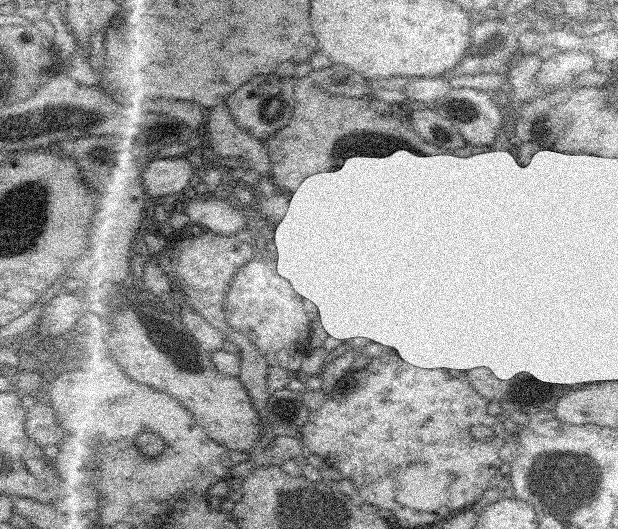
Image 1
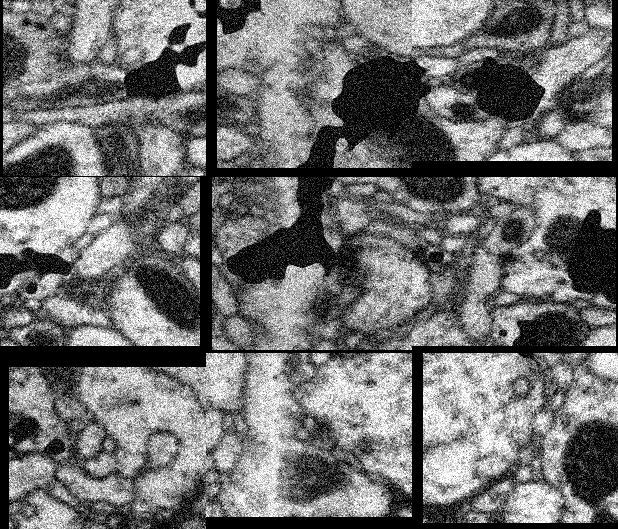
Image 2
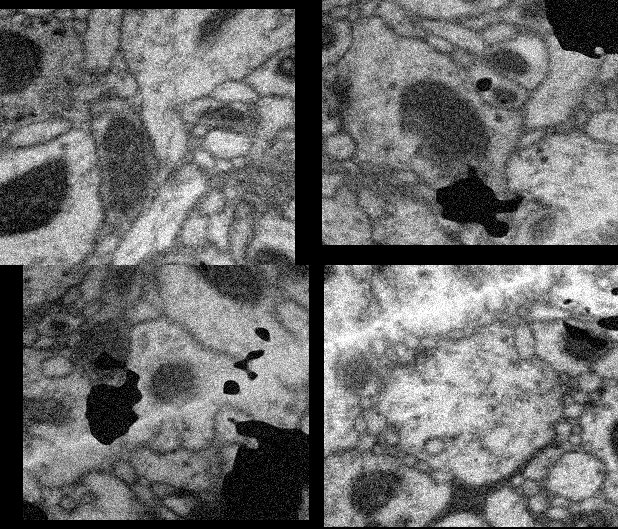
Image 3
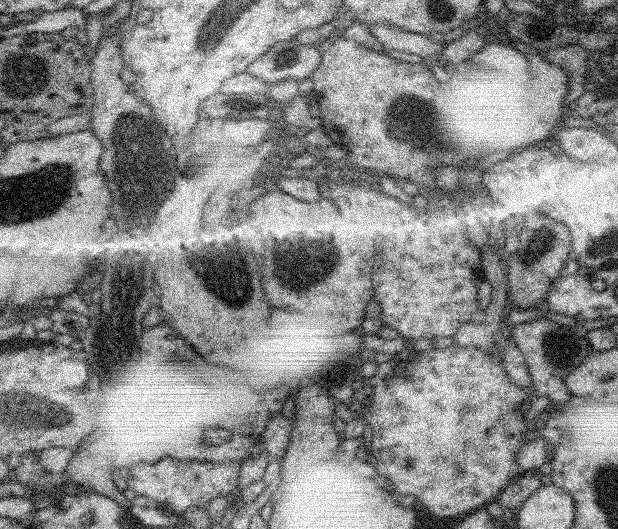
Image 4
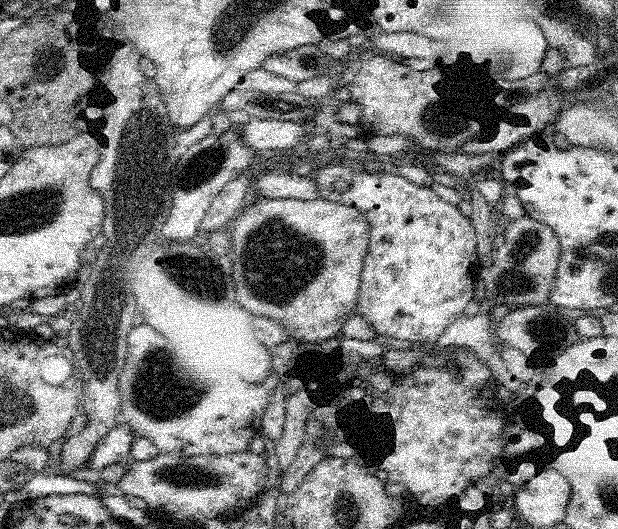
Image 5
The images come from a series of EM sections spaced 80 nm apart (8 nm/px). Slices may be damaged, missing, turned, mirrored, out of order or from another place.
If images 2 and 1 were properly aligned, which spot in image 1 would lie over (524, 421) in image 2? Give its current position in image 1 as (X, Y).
(488, 453)

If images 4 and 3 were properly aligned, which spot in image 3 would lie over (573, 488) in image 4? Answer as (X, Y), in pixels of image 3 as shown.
(599, 454)

